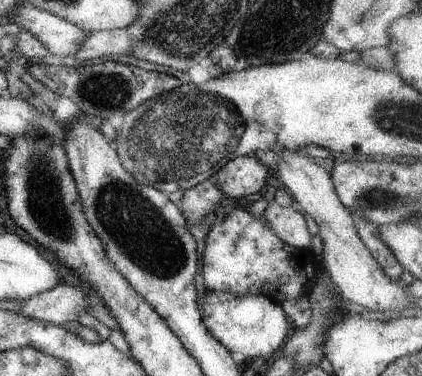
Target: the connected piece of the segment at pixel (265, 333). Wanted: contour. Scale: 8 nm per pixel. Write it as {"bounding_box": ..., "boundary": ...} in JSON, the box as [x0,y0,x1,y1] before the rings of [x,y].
{"bounding_box":[198,291,293,359],"boundary":[[[206,291],[206,294],[206,297],[203,295],[198,299],[205,327],[225,349],[239,359],[267,359],[288,340],[287,334],[293,325],[290,317],[283,311],[281,304],[267,299],[265,295],[233,295],[219,291]]]}

